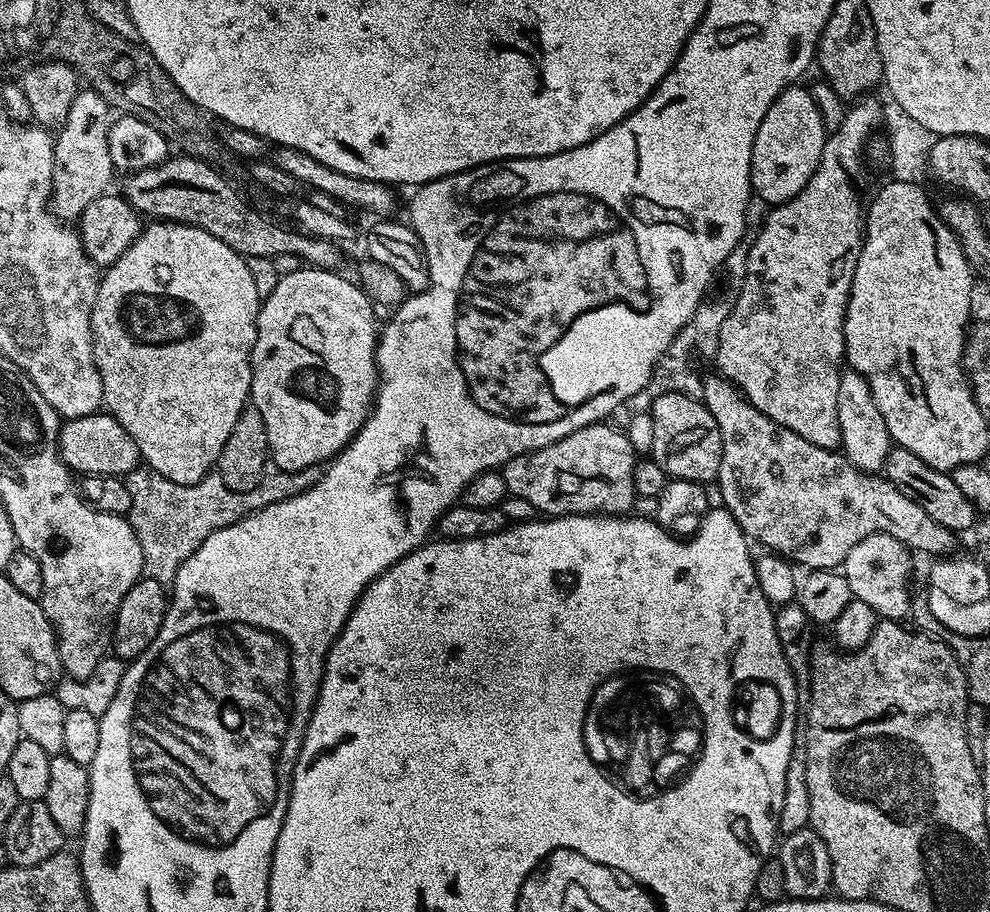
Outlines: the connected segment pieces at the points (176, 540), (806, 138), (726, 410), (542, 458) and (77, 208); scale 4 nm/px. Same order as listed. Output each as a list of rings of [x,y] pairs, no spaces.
[[[269,462],[265,464],[254,490],[235,492],[224,485],[218,474],[203,476],[197,484],[179,484],[162,478],[162,474],[147,466],[135,468],[126,477],[130,492],[130,508],[126,519],[142,546],[144,576],[165,586],[171,585],[182,562],[186,562],[186,558],[190,558],[190,554],[194,554],[194,550],[198,550],[198,546],[202,546],[202,542],[206,542],[214,530],[230,526],[243,516],[249,516],[251,512],[257,512],[274,502],[294,498],[294,494],[302,494],[317,479],[315,471],[287,472]]]
[[[800,87],[782,90],[782,94],[774,98],[770,110],[766,110],[766,118],[762,118],[762,126],[758,126],[758,134],[754,134],[750,182],[753,193],[757,197],[761,196],[768,206],[785,204],[787,200],[797,196],[802,186],[810,182],[822,158],[826,139],[822,114],[818,114],[818,106],[811,91],[807,87]]]
[[[713,374],[713,376],[708,377],[705,375],[702,380],[702,399],[704,405],[710,410],[710,414],[714,414],[714,418],[718,422],[718,430],[722,434],[722,462],[720,463],[718,483],[722,488],[725,499],[724,507],[736,519],[738,526],[743,530],[749,541],[756,543],[757,540],[758,543],[765,544],[766,547],[764,548],[769,553],[779,554],[797,565],[799,565],[798,563],[805,564],[805,569],[808,570],[818,568],[836,570],[841,567],[846,554],[850,553],[850,550],[858,542],[875,532],[888,534],[891,538],[896,538],[898,542],[904,544],[913,553],[925,552],[926,555],[932,556],[931,558],[943,558],[955,549],[952,547],[955,546],[956,540],[958,540],[957,533],[952,532],[938,522],[934,522],[934,518],[930,518],[930,514],[926,514],[926,510],[922,510],[922,506],[915,504],[911,498],[906,498],[906,494],[900,493],[883,475],[862,472],[859,468],[855,468],[839,451],[823,448],[822,446],[814,446],[814,442],[806,442],[806,438],[798,438],[798,434],[794,434],[794,430],[779,428],[766,414],[762,414],[762,410],[758,410],[750,401],[744,399],[740,389],[731,380],[726,380],[719,374]]]
[[[601,422],[599,424],[591,424],[582,430],[574,430],[574,434],[566,434],[558,442],[554,442],[550,446],[542,446],[533,452],[527,452],[521,456],[515,456],[513,460],[504,465],[502,471],[504,473],[504,481],[508,487],[508,496],[517,496],[524,498],[536,508],[537,513],[543,514],[545,517],[550,516],[595,516],[603,514],[606,516],[626,516],[633,511],[632,503],[638,500],[636,491],[634,490],[634,466],[638,459],[637,452],[631,448],[630,442],[627,440],[627,434],[620,428],[611,428],[611,423]]]
[[[85,87],[76,93],[74,106],[70,106],[70,114],[66,122],[55,133],[52,145],[52,199],[50,207],[57,220],[65,222],[79,221],[80,215],[94,202],[94,198],[105,195],[112,184],[114,169],[110,162],[110,126],[114,119],[113,109],[92,89]]]

